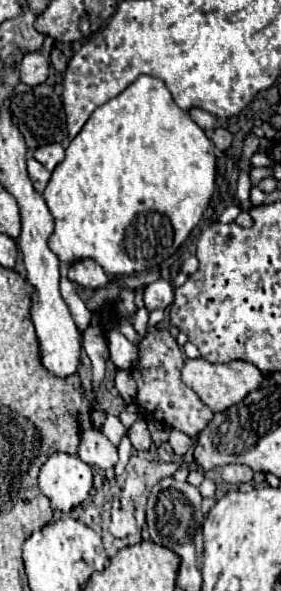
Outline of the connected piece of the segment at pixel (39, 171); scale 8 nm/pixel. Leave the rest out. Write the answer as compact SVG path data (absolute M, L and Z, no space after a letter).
M33 157L27 161L27 165L29 165L29 179L31 179L33 187L35 187L39 193L43 193L45 187L47 187L47 183L49 183L51 173L49 173L39 161L35 161Z

